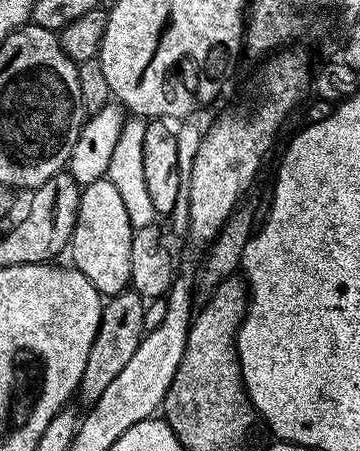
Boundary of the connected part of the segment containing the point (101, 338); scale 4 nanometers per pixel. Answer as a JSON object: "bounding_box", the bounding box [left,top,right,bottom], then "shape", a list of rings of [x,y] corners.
{"bounding_box":[79,290,146,406],"shape":[[[132,290],[121,292],[117,296],[110,296],[104,301],[101,310],[99,330],[95,334],[95,342],[91,346],[91,354],[87,354],[87,366],[83,370],[79,400],[85,406],[91,406],[107,390],[107,385],[122,372],[123,366],[131,362],[135,350],[139,350],[139,342],[146,331],[144,326],[146,301],[140,294]]]}

